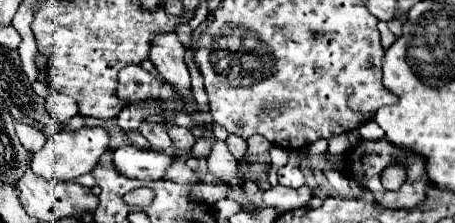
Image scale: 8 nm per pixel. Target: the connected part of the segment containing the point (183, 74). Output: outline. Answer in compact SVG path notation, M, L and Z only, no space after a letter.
M161 33L159 37L155 37L155 45L151 45L149 59L159 71L159 75L177 87L177 93L181 95L181 99L187 101L187 113L191 113L191 111L197 111L197 105L191 97L189 69L183 59L185 53L187 53L187 47L183 47L177 33Z

